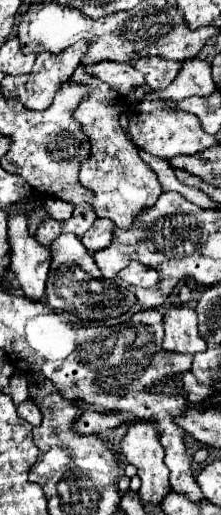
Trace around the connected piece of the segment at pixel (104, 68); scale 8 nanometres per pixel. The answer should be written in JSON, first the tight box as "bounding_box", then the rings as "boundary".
{"bounding_box":[84,61,144,95],"boundary":[[[100,61],[92,65],[84,65],[86,73],[98,77],[100,81],[108,83],[120,95],[126,95],[130,89],[144,85],[140,71],[136,71],[130,63],[114,63],[114,61]]]}

